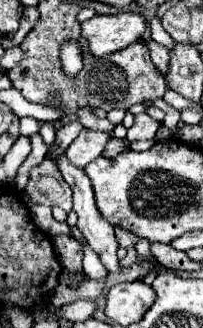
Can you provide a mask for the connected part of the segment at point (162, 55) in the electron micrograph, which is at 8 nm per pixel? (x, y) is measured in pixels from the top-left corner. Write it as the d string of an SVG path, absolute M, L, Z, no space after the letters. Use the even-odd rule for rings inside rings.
M146 39L146 41L144 41L144 45L148 47L148 51L150 51L150 57L152 57L154 65L156 65L156 67L160 69L160 73L164 75L164 73L166 73L166 69L168 69L168 57L170 57L168 49L166 49L164 45L160 45L160 43L156 43L156 41L152 41L152 39Z

